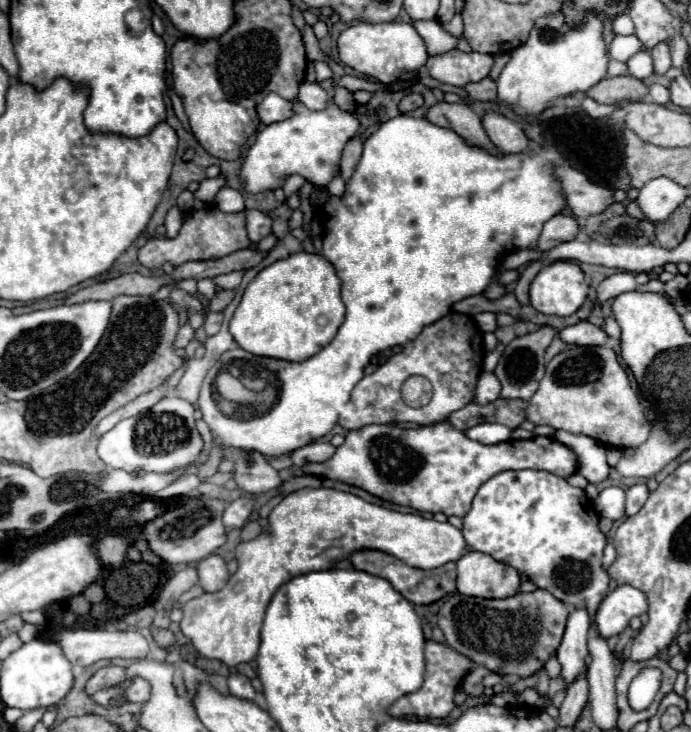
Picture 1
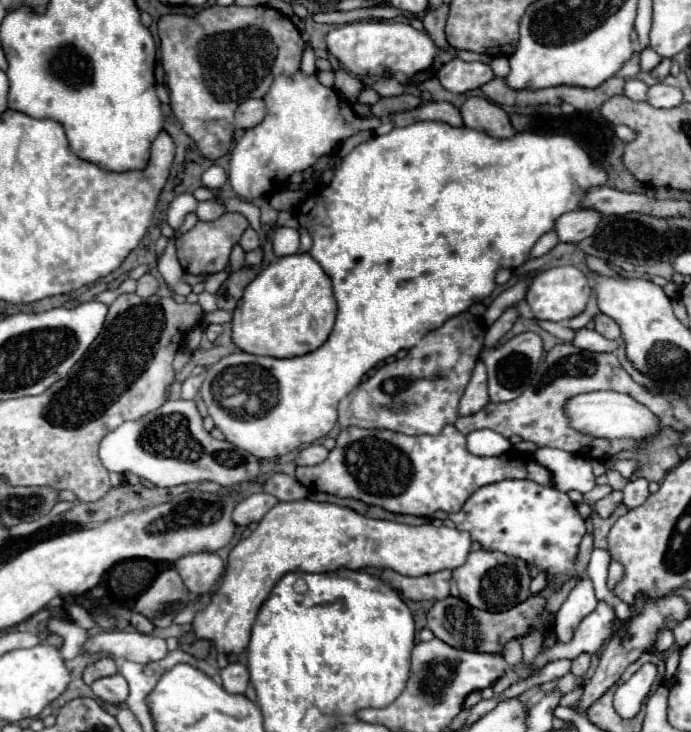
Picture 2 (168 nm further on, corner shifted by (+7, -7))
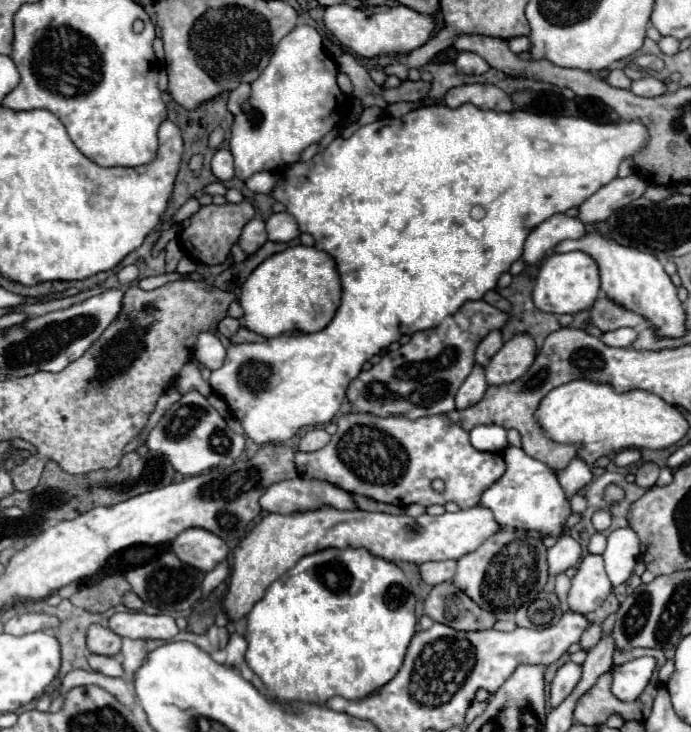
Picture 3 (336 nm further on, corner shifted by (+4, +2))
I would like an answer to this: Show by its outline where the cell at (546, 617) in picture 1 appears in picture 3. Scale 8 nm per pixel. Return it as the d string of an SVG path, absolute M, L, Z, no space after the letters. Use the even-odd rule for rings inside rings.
M452 582L436 584L430 590L424 600L424 614L434 622L452 626L456 630L488 630L496 622L494 614L480 610Z

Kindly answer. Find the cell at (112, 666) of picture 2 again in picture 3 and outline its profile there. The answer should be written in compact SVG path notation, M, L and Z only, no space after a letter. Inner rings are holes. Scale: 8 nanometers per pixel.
M100 624L88 626L86 640L88 640L90 652L104 654L104 656L116 656L120 652L120 644L122 644L122 638L116 632L112 632L110 628L100 626Z

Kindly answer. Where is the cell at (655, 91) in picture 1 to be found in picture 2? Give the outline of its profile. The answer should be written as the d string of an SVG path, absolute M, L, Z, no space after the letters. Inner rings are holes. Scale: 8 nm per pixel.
M629 79L625 85L625 95L633 101L647 101L647 91L649 87L639 79Z

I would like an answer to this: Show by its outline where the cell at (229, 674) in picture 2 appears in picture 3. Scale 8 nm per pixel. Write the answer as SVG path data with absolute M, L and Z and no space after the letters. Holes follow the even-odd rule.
M234 632L234 634L230 634L230 640L224 650L226 650L226 664L238 666L246 654L246 640L238 632Z

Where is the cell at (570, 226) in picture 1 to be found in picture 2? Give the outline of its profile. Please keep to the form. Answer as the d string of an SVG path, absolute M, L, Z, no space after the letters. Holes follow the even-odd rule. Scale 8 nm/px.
M589 209L569 211L555 221L553 231L557 233L559 241L563 241L563 243L577 243L577 241L593 235L599 219L601 219L601 215L597 211L589 211Z

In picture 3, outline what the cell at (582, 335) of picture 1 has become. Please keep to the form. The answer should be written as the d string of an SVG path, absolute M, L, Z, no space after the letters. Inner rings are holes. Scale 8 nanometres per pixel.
M620 328L620 330L614 330L614 332L606 332L602 336L602 342L608 344L608 346L632 346L632 342L636 340L638 332L634 328Z

